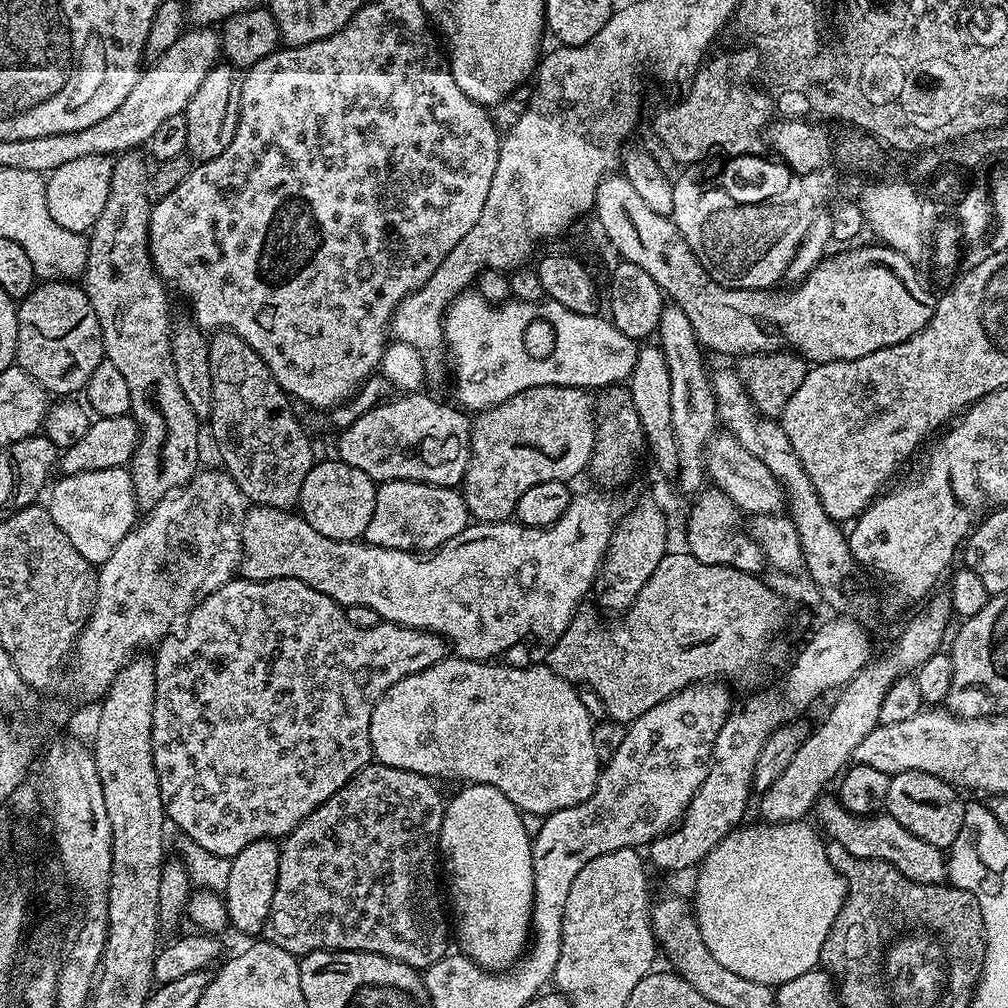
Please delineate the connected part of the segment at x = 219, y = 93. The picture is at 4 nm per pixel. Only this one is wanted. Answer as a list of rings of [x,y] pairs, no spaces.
[[[218,62],[202,78],[202,86],[198,86],[194,98],[185,106],[183,114],[186,118],[186,146],[187,155],[193,161],[203,162],[218,158],[230,141],[234,138],[234,130],[238,130],[238,114],[242,102],[242,82],[244,81],[241,69],[229,62]]]

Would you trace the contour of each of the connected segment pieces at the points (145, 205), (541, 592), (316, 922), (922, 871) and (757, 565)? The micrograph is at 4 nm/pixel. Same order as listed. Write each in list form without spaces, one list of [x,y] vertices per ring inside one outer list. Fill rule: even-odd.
[[[139,151],[122,152],[115,157],[110,178],[110,198],[98,222],[88,236],[88,257],[82,277],[82,287],[98,314],[98,326],[102,326],[102,342],[106,359],[114,362],[114,367],[122,373],[122,379],[130,390],[132,411],[130,413],[140,427],[140,441],[130,461],[132,485],[136,503],[141,509],[153,508],[166,494],[175,488],[182,488],[196,475],[200,464],[201,421],[196,419],[178,378],[174,375],[170,319],[168,320],[169,289],[152,267],[152,256],[148,253],[148,223],[153,201],[150,197],[150,164]]]
[[[596,491],[600,492],[573,495],[566,514],[548,528],[528,528],[511,519],[472,522],[462,534],[454,534],[450,542],[427,554],[390,550],[360,540],[326,538],[295,511],[252,506],[240,527],[244,558],[238,572],[245,580],[294,578],[306,582],[341,606],[368,606],[377,611],[381,621],[444,637],[461,660],[492,662],[531,636],[547,642],[562,638],[577,608],[585,603],[584,595],[593,591],[618,519],[604,493],[607,491]]]
[[[370,762],[366,767],[359,772],[357,776],[352,777],[346,786],[339,788],[334,795],[326,798],[326,802],[322,806],[318,806],[318,810],[314,810],[307,816],[307,818],[300,823],[299,828],[289,832],[282,840],[282,859],[280,862],[280,869],[278,870],[278,882],[276,883],[276,893],[274,894],[274,902],[270,906],[270,914],[268,915],[268,923],[266,925],[266,936],[269,941],[278,946],[282,946],[282,950],[286,950],[291,956],[297,958],[307,956],[310,952],[323,952],[331,950],[333,952],[373,952],[379,956],[385,956],[391,960],[401,960],[404,964],[409,964],[411,968],[423,970],[434,966],[434,962],[438,962],[444,956],[449,955],[450,948],[448,948],[448,940],[450,944],[450,916],[446,911],[446,900],[440,897],[440,884],[442,888],[442,880],[436,877],[436,856],[438,857],[438,849],[440,847],[440,831],[442,830],[442,818],[444,817],[444,806],[446,803],[445,797],[440,797],[440,792],[435,788],[433,781],[429,777],[411,772],[410,770],[398,770],[391,768],[379,762]]]
[[[821,799],[814,809],[814,816],[820,819],[819,827],[826,833],[828,840],[838,842],[838,846],[846,846],[846,850],[850,850],[850,854],[858,858],[892,864],[894,870],[898,870],[915,884],[943,884],[948,880],[948,862],[945,853],[938,846],[922,842],[918,834],[910,834],[910,830],[906,830],[906,826],[902,826],[902,822],[892,816],[855,816],[840,805],[839,799],[828,799]]]
[[[715,486],[705,487],[693,500],[696,501],[688,512],[687,551],[703,564],[721,564],[743,572],[763,573],[763,568],[766,568],[764,552],[746,531],[745,525],[744,528],[740,525],[742,513],[736,503]]]

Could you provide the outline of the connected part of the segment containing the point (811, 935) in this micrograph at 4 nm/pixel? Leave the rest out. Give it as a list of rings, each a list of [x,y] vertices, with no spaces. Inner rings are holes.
[[[798,820],[785,824],[756,822],[753,828],[741,826],[722,838],[699,864],[695,873],[696,922],[706,949],[731,973],[750,978],[750,982],[779,986],[819,965],[822,942],[826,942],[826,934],[830,934],[830,926],[842,910],[848,884],[830,862],[821,833],[813,828]]]

